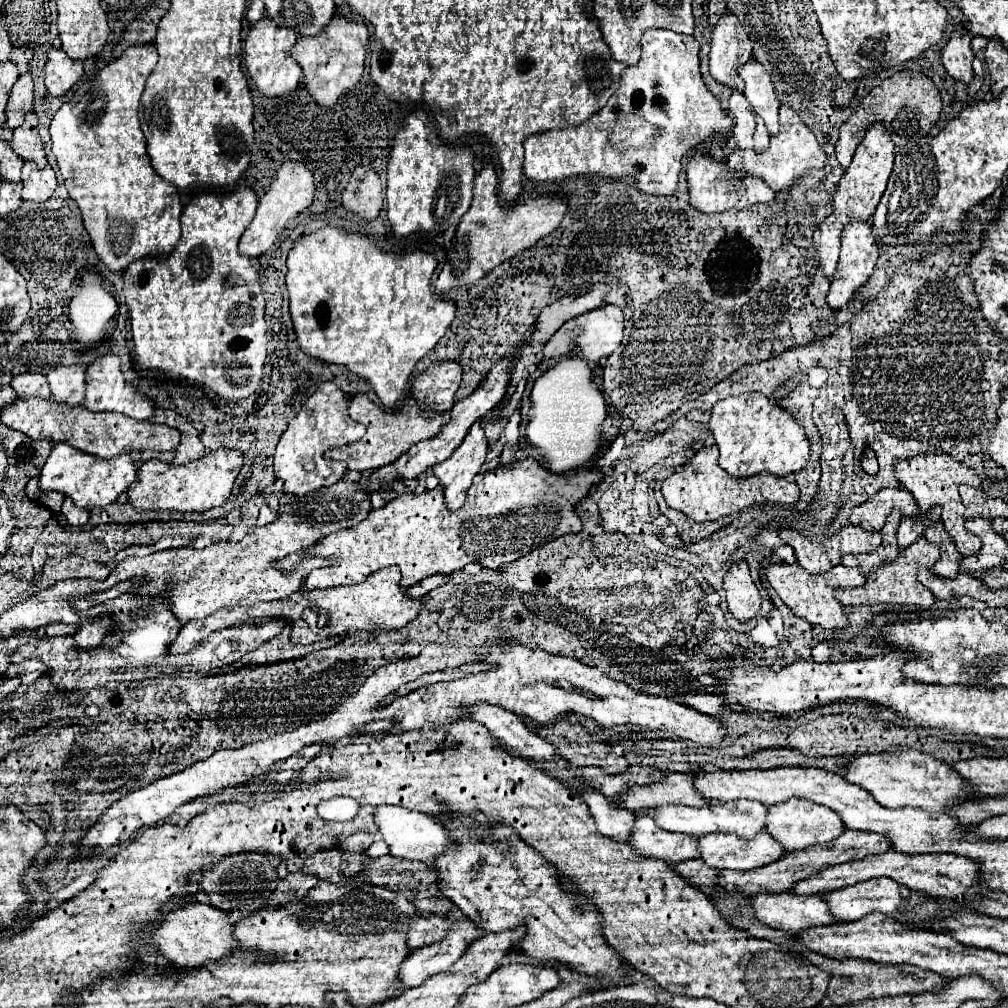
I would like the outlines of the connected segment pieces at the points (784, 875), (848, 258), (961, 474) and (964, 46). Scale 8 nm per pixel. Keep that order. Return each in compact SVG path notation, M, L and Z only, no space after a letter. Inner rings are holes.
M846 829L838 839L834 839L830 845L814 845L810 849L802 849L802 851L796 851L796 853L786 853L782 859L770 863L770 865L764 865L764 867L758 867L758 869L748 869L748 871L720 871L720 877L718 877L718 885L728 889L728 891L742 891L742 893L748 893L748 895L758 895L758 893L782 893L782 891L788 891L796 881L800 879L806 879L826 867L832 867L832 865L840 865L840 863L846 863L846 861L856 861L856 859L862 859L862 857L868 857L868 855L878 855L878 853L886 853L890 851L892 845L890 845L890 839L882 833L870 833L870 831L850 831Z
M850 221L846 225L846 231L842 233L842 251L840 251L838 271L834 275L830 291L826 295L826 303L830 305L832 311L840 311L846 307L846 303L852 299L852 295L872 277L876 263L878 263L878 245L876 245L870 225L862 223L862 221Z
M922 453L922 455L914 457L914 459L898 461L894 465L894 471L896 471L896 477L902 483L902 487L906 487L914 495L914 499L916 499L922 513L928 513L936 505L942 507L944 529L946 529L946 533L950 533L950 537L956 543L956 549L962 555L970 555L970 551L972 551L972 549L966 549L964 545L980 545L980 539L976 535L968 533L966 527L964 527L964 517L962 517L964 515L964 505L962 505L960 495L958 495L958 485L970 485L974 489L982 489L982 481L974 473L974 469L968 469L966 465L960 465L950 455Z
M956 27L950 35L948 45L942 49L942 63L946 71L956 79L964 81L966 85L972 83L974 71L972 71L972 35L964 27Z

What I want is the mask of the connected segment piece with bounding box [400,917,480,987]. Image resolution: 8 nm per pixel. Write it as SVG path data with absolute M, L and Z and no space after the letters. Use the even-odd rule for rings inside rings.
M468 917L452 921L446 939L410 953L400 967L400 979L406 987L418 987L428 977L450 969L458 957L480 937L480 929Z

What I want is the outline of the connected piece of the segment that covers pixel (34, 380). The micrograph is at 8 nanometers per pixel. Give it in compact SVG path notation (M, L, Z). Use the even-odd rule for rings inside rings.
M24 373L20 377L12 379L12 389L18 393L18 397L40 397L40 399L50 399L50 389L48 381L44 375L36 373Z

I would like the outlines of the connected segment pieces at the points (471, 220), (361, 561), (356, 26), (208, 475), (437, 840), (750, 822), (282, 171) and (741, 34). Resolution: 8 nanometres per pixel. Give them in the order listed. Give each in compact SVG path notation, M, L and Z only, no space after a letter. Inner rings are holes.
M486 165L482 173L476 175L474 179L474 201L456 229L452 247L446 255L446 263L436 281L438 293L446 293L456 287L466 287L472 281L480 281L496 265L508 261L518 253L524 253L538 239L552 233L560 225L564 211L562 199L554 201L550 197L540 197L524 203L512 203L512 209L506 209L510 207L510 203L502 203L498 199L496 187L498 187L496 171L492 165Z
M528 457L524 461L516 461L510 465L500 465L488 473L476 475L468 493L466 493L466 503L458 511L448 511L444 505L444 489L436 487L430 491L424 491L420 495L410 495L402 493L396 499L388 501L384 507L374 509L368 513L364 521L350 529L340 529L322 541L314 543L310 549L304 549L302 553L292 553L290 557L284 557L278 561L278 569L290 573L294 565L300 565L302 559L306 557L334 557L338 559L336 565L328 565L322 569L312 571L306 581L300 585L300 593L314 591L314 589L328 589L328 587L338 587L338 585L354 585L364 581L370 573L398 565L402 579L402 587L410 587L412 583L436 575L436 573L454 573L460 571L466 563L480 563L482 567L500 567L502 563L508 561L508 557L520 557L536 549L536 545L544 545L548 541L554 541L566 533L578 533L582 531L582 523L578 515L574 513L576 503L588 493L588 489L600 479L598 471L580 471L574 475L556 475L544 469L536 459Z
M334 17L326 33L320 33L316 37L298 37L292 57L304 71L304 85L308 93L314 97L318 105L332 107L340 95L352 91L364 73L364 61L368 53L368 29L362 21L348 21L344 17Z
M230 449L212 451L186 465L168 465L156 459L142 463L138 469L138 481L128 489L128 501L134 509L148 511L186 511L200 513L224 505L232 495L232 485L242 467L242 453Z
M394 805L378 807L376 825L380 827L382 839L386 841L390 855L394 855L394 857L434 863L434 859L438 859L438 855L442 855L446 849L458 847L458 843L450 837L450 831L446 831L446 827L442 823L436 823L430 815L410 811L404 807L394 807Z
M726 801L726 803L712 803L710 807L662 805L650 811L650 815L666 831L678 831L694 837L720 831L720 833L734 833L744 841L750 841L750 837L756 837L760 831L766 831L766 813L768 813L768 807L762 805L760 801Z
M284 161L284 165L278 169L276 179L272 181L270 189L260 199L258 209L256 209L256 217L252 219L252 223L244 231L238 251L242 251L250 259L266 253L276 243L276 239L282 233L282 229L286 227L286 223L290 219L294 219L298 213L302 213L308 205L312 205L314 191L316 191L316 185L314 185L312 173L298 161Z
M734 15L722 17L712 33L710 75L718 83L728 85L732 89L740 79L740 91L742 91L743 81L736 75L738 75L738 69L750 59L750 47L752 47L752 41L748 39L738 19Z

